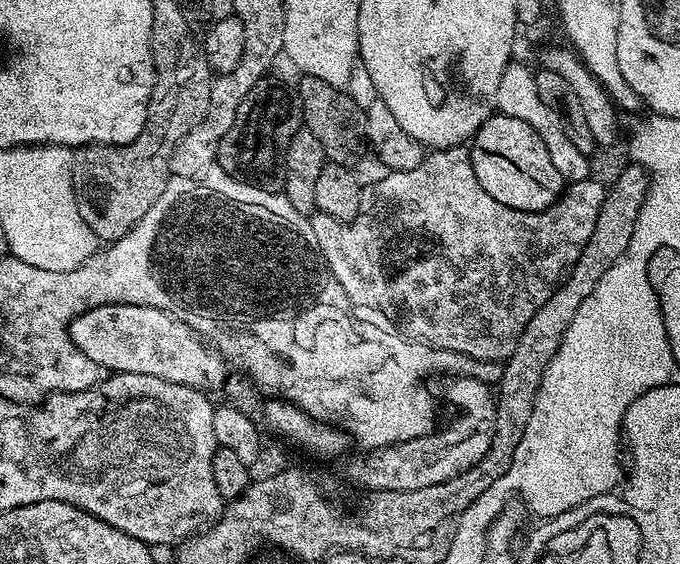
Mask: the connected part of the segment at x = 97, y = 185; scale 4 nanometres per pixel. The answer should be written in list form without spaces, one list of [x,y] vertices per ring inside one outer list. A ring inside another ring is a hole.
[[[152,126],[134,138],[132,144],[86,144],[72,153],[71,178],[74,198],[82,222],[86,222],[96,238],[103,243],[115,243],[128,233],[161,197],[171,175],[173,150],[183,136],[180,132],[155,132]]]

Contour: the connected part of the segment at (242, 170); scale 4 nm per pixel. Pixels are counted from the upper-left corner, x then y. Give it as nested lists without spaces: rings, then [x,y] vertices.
[[[261,78],[242,98],[242,106],[238,106],[232,128],[226,130],[226,134],[220,140],[216,151],[216,164],[219,171],[227,176],[233,176],[235,180],[241,180],[244,184],[251,184],[254,188],[261,188],[267,192],[280,192],[284,186],[284,180],[288,171],[284,165],[284,152],[290,146],[290,138],[294,138],[296,132],[302,128],[302,112],[297,101],[288,97],[288,92],[273,78]]]

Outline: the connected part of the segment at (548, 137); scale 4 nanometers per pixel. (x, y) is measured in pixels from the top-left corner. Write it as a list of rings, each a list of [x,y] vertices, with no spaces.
[[[510,62],[506,70],[502,70],[502,82],[498,82],[498,94],[496,95],[496,112],[501,116],[522,118],[522,122],[526,122],[526,126],[530,126],[534,134],[538,134],[538,138],[546,142],[550,162],[554,162],[554,170],[562,174],[565,182],[589,179],[593,175],[591,164],[593,161],[584,156],[582,150],[578,150],[578,146],[574,146],[565,121],[564,124],[560,121],[561,113],[555,108],[548,108],[546,102],[538,98],[538,86],[534,86],[536,72],[528,69],[524,64],[516,63]]]

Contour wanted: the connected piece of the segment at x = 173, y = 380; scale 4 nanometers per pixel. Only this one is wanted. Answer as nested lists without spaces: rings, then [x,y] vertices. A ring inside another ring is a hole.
[[[103,304],[73,318],[68,326],[68,334],[72,337],[74,346],[82,350],[90,362],[98,362],[98,366],[109,373],[150,374],[154,378],[162,378],[166,384],[185,384],[187,388],[201,390],[220,388],[228,380],[229,365],[224,357],[203,336],[186,326],[186,322],[174,318],[166,310],[145,304]]]

